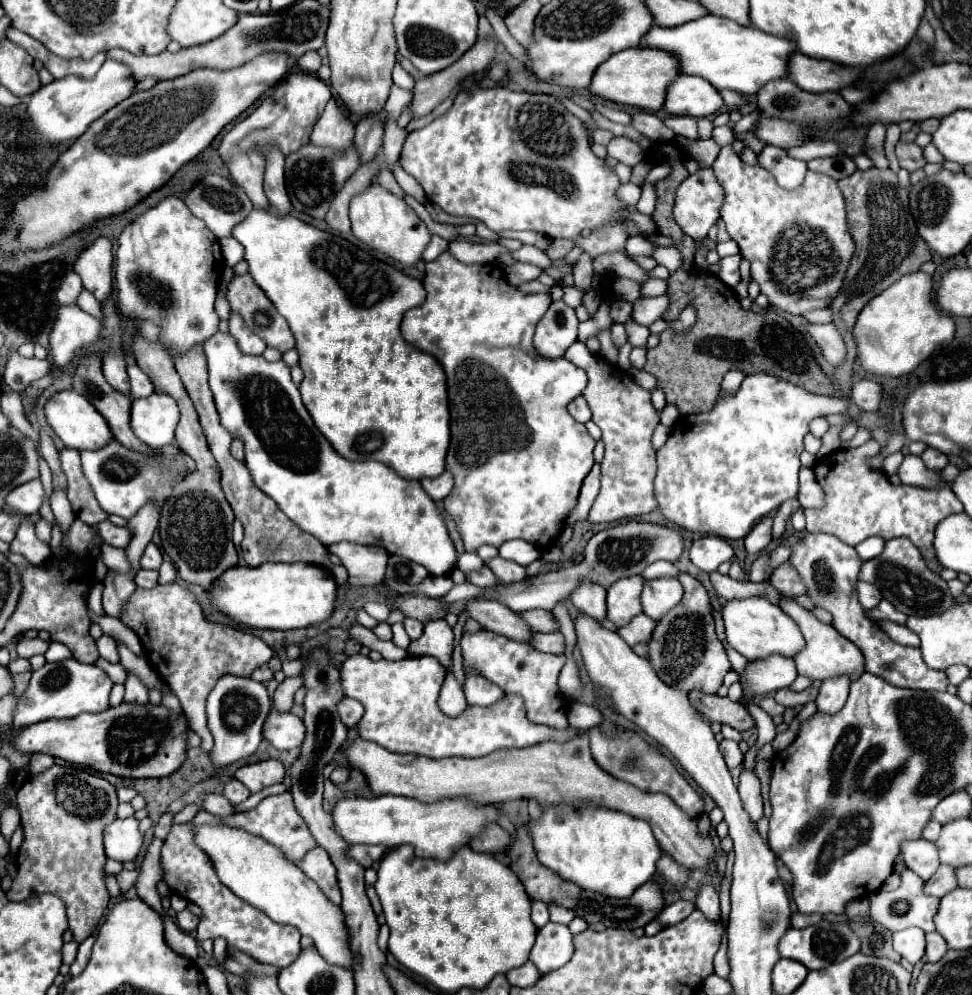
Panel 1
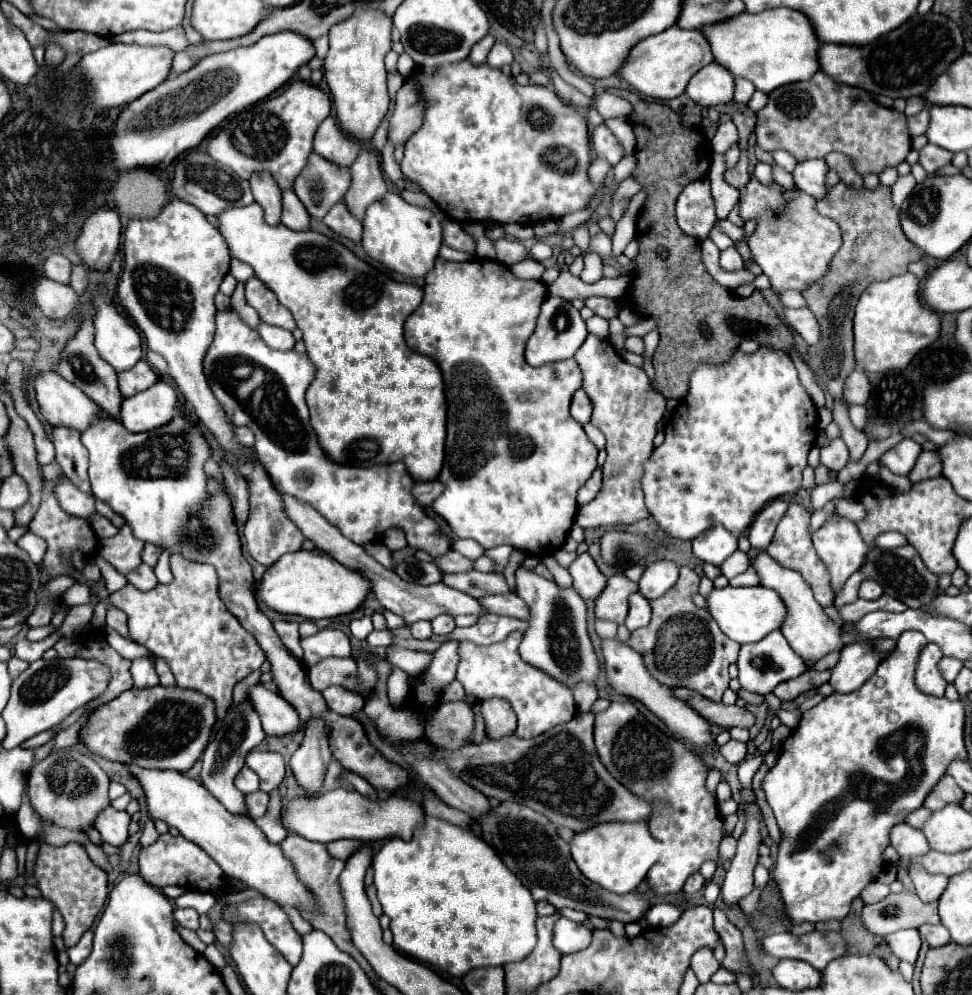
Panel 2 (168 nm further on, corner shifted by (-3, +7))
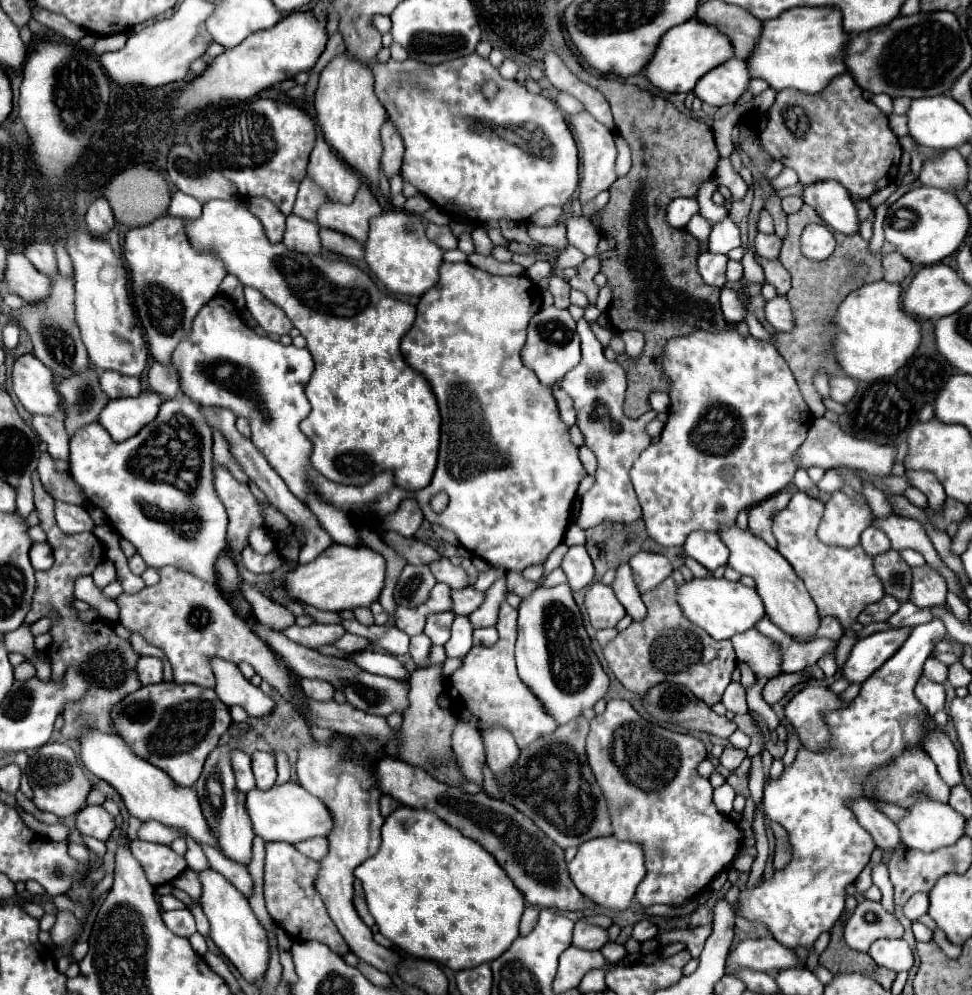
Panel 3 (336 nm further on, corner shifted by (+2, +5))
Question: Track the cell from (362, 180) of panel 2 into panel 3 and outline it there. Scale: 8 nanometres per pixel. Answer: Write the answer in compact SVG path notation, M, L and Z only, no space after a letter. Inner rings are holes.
M362 181L360 189L350 205L326 203L318 211L318 225L346 233L346 235L354 237L356 241L364 243L366 235L368 235L368 219L372 219L380 213L382 213L380 203L372 195L370 187Z

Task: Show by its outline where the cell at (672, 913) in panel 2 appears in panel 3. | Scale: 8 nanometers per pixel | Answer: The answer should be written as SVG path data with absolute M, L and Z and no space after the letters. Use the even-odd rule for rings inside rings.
M648 919L638 921L638 923L634 925L634 931L632 931L634 939L638 939L640 943L644 943L644 941L648 941L648 939L654 939L656 933L658 933L658 927L656 927L654 923L650 923Z

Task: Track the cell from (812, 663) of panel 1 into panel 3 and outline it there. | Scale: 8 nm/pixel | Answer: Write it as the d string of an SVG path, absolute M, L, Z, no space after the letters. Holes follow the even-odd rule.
M730 525L720 531L720 537L730 549L730 559L728 559L730 567L742 575L750 575L756 581L756 591L764 601L766 615L770 617L770 621L776 627L780 627L786 635L790 635L794 641L806 643L814 639L820 627L820 617L806 585L802 585L802 579L798 575L794 575L792 565L786 563L776 549L768 547L762 539L754 537L748 529L742 531L736 525Z

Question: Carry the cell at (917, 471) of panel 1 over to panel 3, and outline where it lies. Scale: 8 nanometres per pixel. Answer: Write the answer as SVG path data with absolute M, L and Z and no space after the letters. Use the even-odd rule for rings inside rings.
M822 417L822 419L814 419L814 423L808 431L808 439L798 449L798 459L800 459L802 469L808 469L812 465L822 467L822 469L846 465L846 467L860 469L860 471L876 475L876 477L884 477L884 475L892 473L892 467L896 463L896 453L898 453L896 445L874 445L874 441L854 439L848 433L844 433L836 423L830 423L828 419Z

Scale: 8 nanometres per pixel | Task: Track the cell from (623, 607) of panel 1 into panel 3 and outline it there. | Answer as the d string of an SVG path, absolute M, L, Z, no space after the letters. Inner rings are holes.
M604 583L590 585L586 593L586 609L590 615L590 623L594 629L606 629L616 627L616 623L626 615L624 607L616 599L612 587Z

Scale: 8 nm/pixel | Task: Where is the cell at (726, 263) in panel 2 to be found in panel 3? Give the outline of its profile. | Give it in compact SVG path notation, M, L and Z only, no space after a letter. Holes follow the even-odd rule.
M704 251L698 257L698 271L708 285L722 287L726 283L726 263L728 263L726 255L714 255L710 251Z

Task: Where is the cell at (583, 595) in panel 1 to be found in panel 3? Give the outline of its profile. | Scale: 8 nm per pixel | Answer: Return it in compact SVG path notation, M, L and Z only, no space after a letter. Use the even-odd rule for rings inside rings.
M576 545L576 547L568 549L568 553L562 561L562 569L568 577L568 585L572 591L580 591L580 589L588 587L594 579L594 567L592 567L590 555L584 545Z

